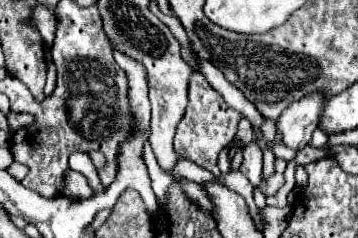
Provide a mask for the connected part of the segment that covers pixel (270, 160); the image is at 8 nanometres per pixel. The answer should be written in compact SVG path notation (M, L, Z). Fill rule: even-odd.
M266 147L264 149L264 179L270 179L276 171L274 171L274 161L276 161L276 157L274 157L274 151L270 149L270 147Z

